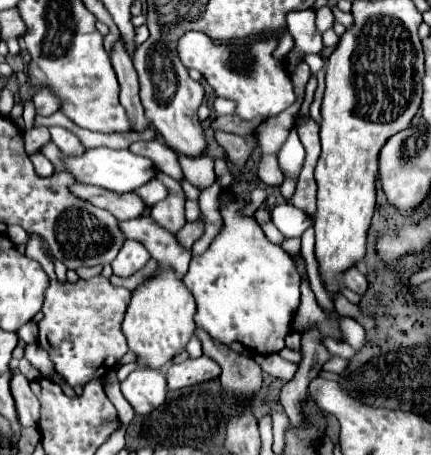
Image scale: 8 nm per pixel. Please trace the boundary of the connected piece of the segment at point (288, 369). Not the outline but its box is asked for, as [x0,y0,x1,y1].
[253,355,297,381]

